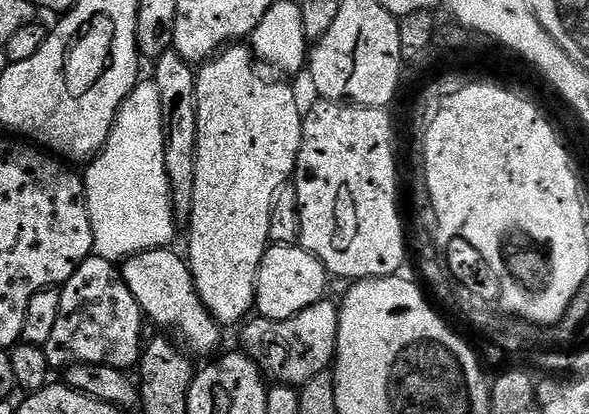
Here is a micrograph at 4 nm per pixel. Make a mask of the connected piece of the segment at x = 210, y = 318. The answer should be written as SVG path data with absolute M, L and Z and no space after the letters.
M171 247L150 249L128 257L121 265L123 278L129 291L133 291L133 299L137 299L137 303L143 308L144 318L150 324L152 321L155 325L175 329L174 336L192 354L211 352L214 354L216 352L214 349L219 345L221 326L199 298L190 264L180 254L179 258L173 250Z

